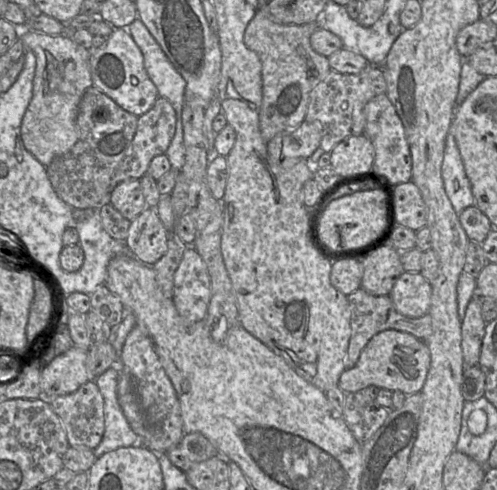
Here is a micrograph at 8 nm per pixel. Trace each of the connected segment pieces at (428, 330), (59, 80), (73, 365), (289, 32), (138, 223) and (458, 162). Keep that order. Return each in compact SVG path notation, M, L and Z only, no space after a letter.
M359 288L347 296L350 309L351 336L345 359L345 369L353 368L365 346L378 333L385 330L397 330L409 333L421 341L428 341L433 334L431 316L427 313L419 318L408 318L399 314L389 295L374 296Z
M18 27L18 38L25 45L25 53L30 49L36 57L36 68L33 79L32 99L23 116L20 135L25 149L43 166L47 167L56 157L68 152L79 139L77 115L79 104L85 91L92 87L89 49L75 43L71 38L60 35L48 35Z
M72 346L45 366L41 372L39 398L50 400L68 395L87 383L87 353L88 350Z
M259 8L245 29L244 43L258 55L262 65L259 125L262 138L267 143L276 134L296 128L304 121L311 91L331 71L328 57L318 54L310 45L310 36L318 28L317 22L277 24Z
M146 207L131 221L125 240L129 252L139 261L153 266L168 249L169 231L161 222L156 207Z
M448 133L441 174L445 192L457 214L474 206L470 181L453 134Z

